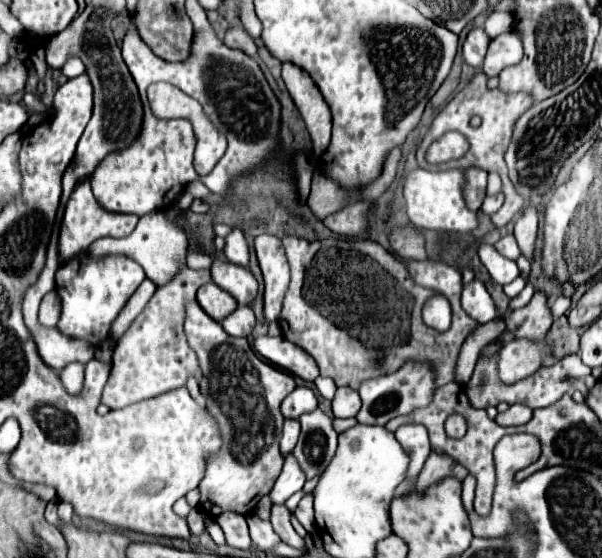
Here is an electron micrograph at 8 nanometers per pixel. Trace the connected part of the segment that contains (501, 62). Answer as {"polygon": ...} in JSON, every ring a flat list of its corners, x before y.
{"polygon":[[504,32,490,40,482,70,486,76,498,76,500,70,516,64,518,60,522,60,522,42,516,32]]}

